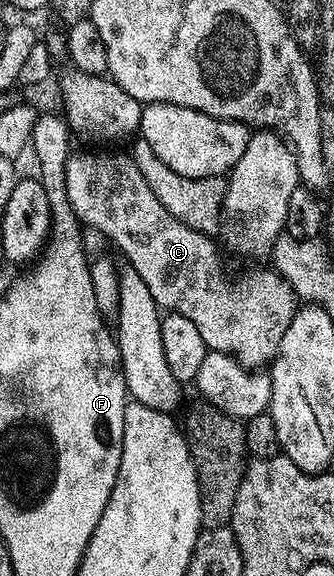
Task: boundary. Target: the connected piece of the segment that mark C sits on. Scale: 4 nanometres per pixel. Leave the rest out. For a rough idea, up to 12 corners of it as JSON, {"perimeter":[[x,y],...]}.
{"perimeter":[[130,153],[75,154],[63,190],[208,351],[272,363],[293,320],[274,269],[226,282]]}

